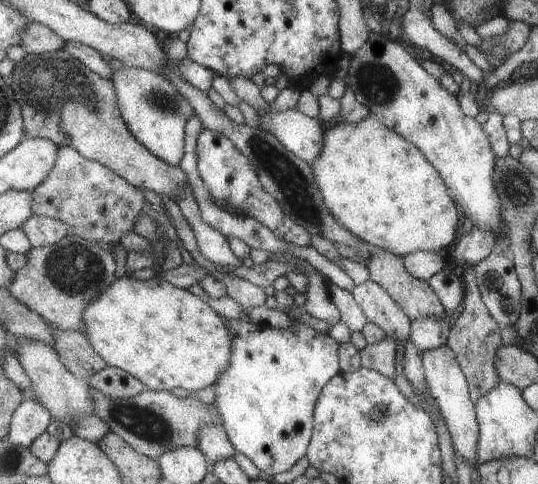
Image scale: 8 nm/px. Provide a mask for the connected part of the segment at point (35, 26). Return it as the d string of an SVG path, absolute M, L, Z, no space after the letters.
M31 22L24 35L22 35L22 47L29 54L46 54L48 52L62 51L66 48L67 41L62 39L56 31L41 23Z

